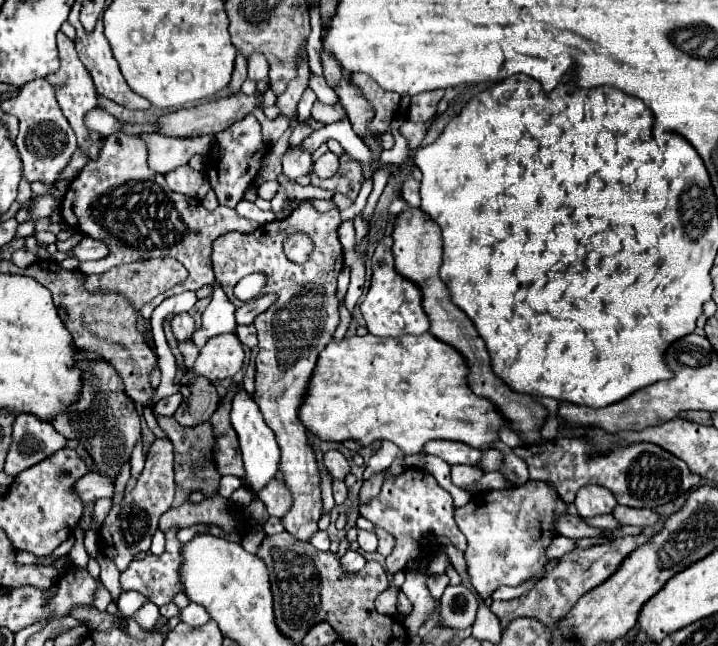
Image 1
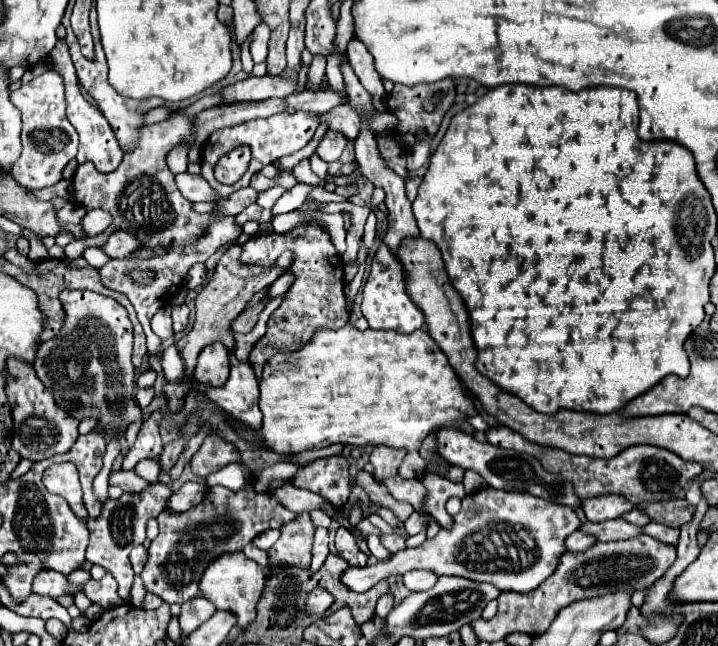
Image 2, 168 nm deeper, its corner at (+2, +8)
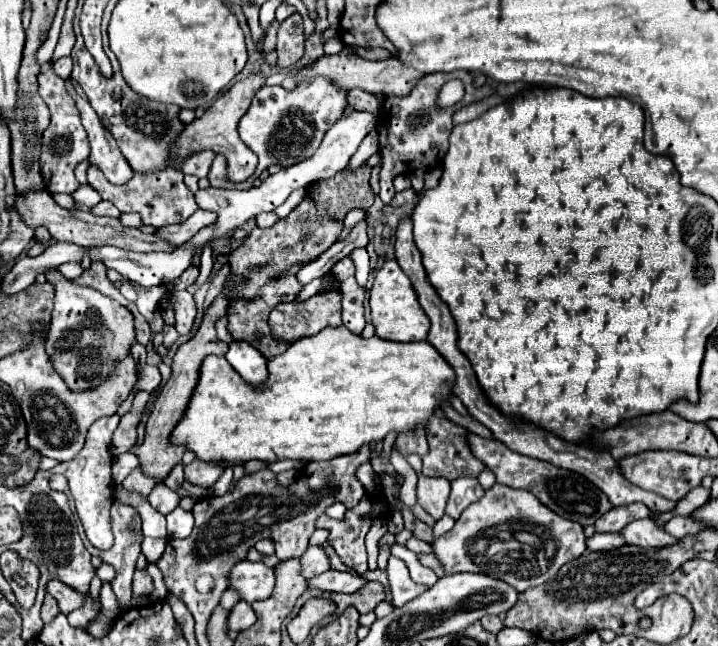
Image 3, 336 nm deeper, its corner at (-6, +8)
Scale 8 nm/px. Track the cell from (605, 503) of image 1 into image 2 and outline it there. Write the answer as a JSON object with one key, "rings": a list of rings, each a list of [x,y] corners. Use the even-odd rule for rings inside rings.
{"rings":[[[593,497],[593,499],[585,499],[583,511],[587,515],[587,521],[591,523],[601,523],[601,521],[609,521],[609,519],[617,519],[625,513],[629,513],[635,505],[625,499],[625,497]]]}

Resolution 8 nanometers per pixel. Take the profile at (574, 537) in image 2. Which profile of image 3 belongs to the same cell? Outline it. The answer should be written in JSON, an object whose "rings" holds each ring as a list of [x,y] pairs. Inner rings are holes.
{"rings":[[[595,533],[593,537],[587,537],[589,551],[611,551],[621,545],[625,545],[625,541],[619,533]]]}

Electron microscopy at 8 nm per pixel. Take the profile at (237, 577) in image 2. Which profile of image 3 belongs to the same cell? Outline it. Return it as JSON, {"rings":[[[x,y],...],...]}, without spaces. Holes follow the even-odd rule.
{"rings":[[[249,559],[239,561],[229,573],[229,589],[233,589],[241,601],[253,603],[257,599],[267,599],[275,587],[275,575],[271,567],[263,563],[253,563]]]}

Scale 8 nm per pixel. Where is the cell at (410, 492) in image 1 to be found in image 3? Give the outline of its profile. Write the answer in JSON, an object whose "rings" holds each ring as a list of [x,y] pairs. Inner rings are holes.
{"rings":[[[459,477],[451,483],[451,495],[447,501],[447,515],[457,519],[463,509],[467,509],[471,503],[483,497],[483,489],[477,483],[477,479],[471,477]]]}

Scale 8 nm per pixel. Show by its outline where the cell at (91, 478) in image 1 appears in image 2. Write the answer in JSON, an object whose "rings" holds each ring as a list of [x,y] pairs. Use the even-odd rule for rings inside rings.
{"rings":[[[117,471],[117,473],[111,473],[109,481],[111,481],[111,485],[117,485],[117,487],[121,487],[127,493],[143,493],[147,489],[147,485],[149,485],[135,471]]]}

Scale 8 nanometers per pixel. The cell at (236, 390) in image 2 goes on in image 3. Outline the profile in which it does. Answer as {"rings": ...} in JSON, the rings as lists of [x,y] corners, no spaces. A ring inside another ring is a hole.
{"rings":[[[233,341],[225,359],[251,387],[261,387],[267,381],[267,359],[247,341]]]}

